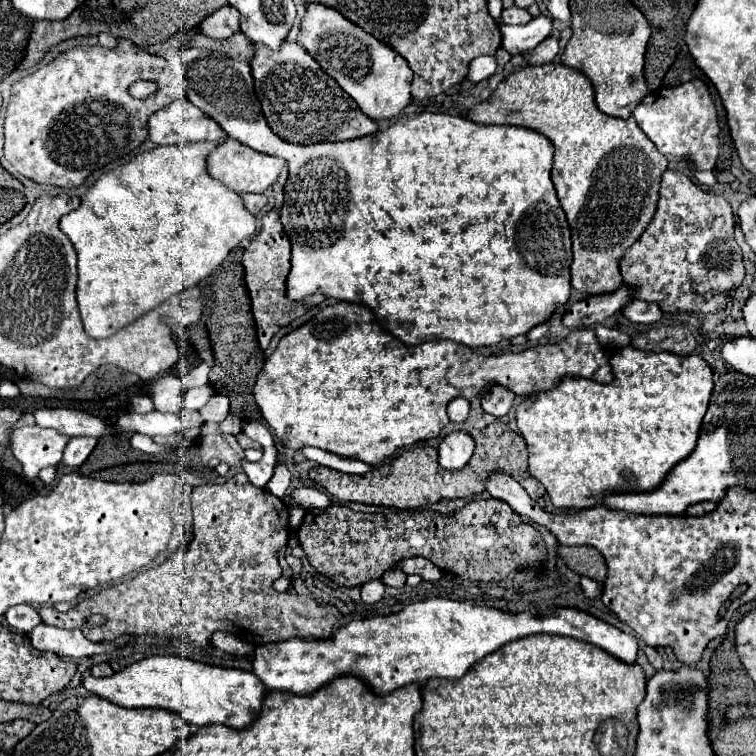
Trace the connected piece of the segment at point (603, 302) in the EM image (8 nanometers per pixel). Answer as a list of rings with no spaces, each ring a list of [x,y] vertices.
[[[619,288],[613,294],[607,296],[589,296],[581,302],[575,302],[567,308],[565,316],[563,316],[563,324],[569,330],[577,330],[577,328],[593,328],[597,324],[601,324],[603,320],[607,320],[609,316],[613,316],[615,312],[619,312],[623,308],[623,304],[631,302],[629,296],[629,288]]]

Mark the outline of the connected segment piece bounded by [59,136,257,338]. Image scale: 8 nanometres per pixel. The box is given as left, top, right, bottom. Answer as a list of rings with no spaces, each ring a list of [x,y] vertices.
[[[227,136],[217,144],[187,142],[145,150],[131,162],[103,174],[81,196],[81,206],[61,218],[59,228],[71,238],[77,250],[77,302],[85,332],[91,338],[107,338],[167,298],[197,286],[235,246],[255,234],[257,220],[245,208],[243,198],[207,172],[209,152],[225,140]]]

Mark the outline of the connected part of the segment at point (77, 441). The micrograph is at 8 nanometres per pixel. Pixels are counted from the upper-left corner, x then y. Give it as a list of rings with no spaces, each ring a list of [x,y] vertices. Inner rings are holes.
[[[87,436],[71,438],[63,452],[63,464],[81,466],[87,460],[87,456],[93,452],[95,444],[97,444],[97,438],[87,438]]]

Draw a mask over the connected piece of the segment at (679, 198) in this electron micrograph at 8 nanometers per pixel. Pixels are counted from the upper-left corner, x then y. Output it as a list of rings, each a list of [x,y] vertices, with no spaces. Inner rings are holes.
[[[665,170],[661,178],[659,204],[653,220],[619,262],[623,284],[633,290],[633,298],[657,302],[663,312],[701,312],[715,314],[725,310],[727,298],[743,284],[745,266],[739,244],[735,242],[735,218],[731,204],[721,196],[693,184],[683,172]]]

